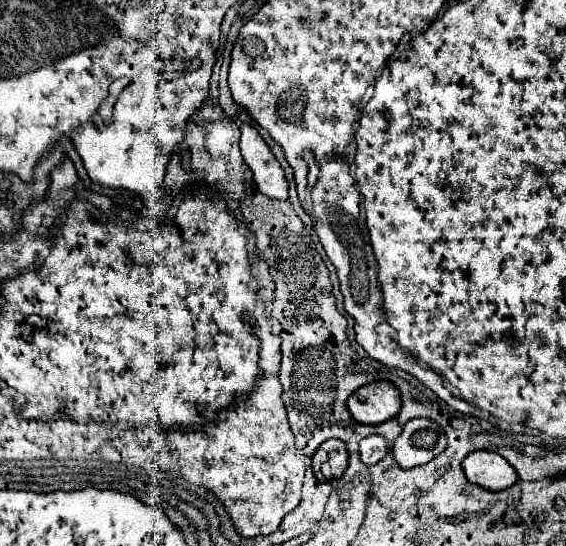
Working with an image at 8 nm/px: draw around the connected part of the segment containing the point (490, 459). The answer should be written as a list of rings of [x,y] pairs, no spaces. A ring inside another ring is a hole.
[[[474,451],[462,461],[466,479],[488,491],[502,491],[518,481],[514,467],[492,451]]]

